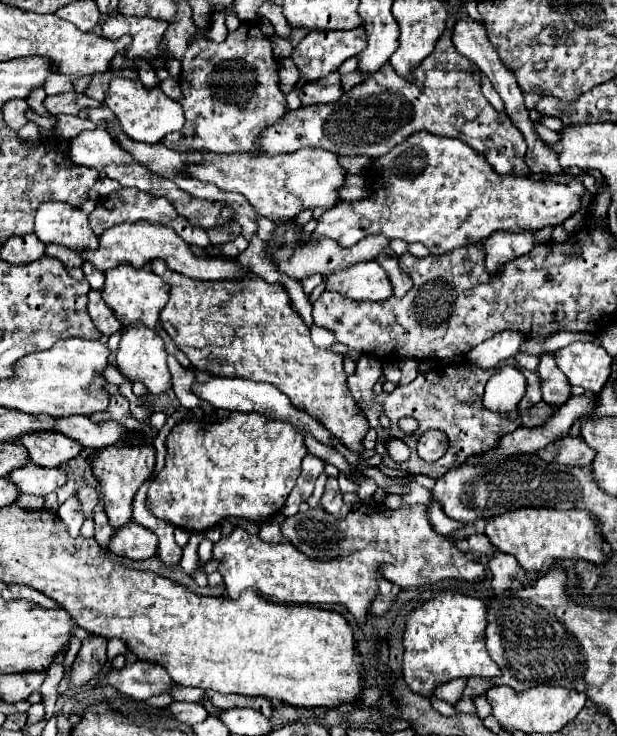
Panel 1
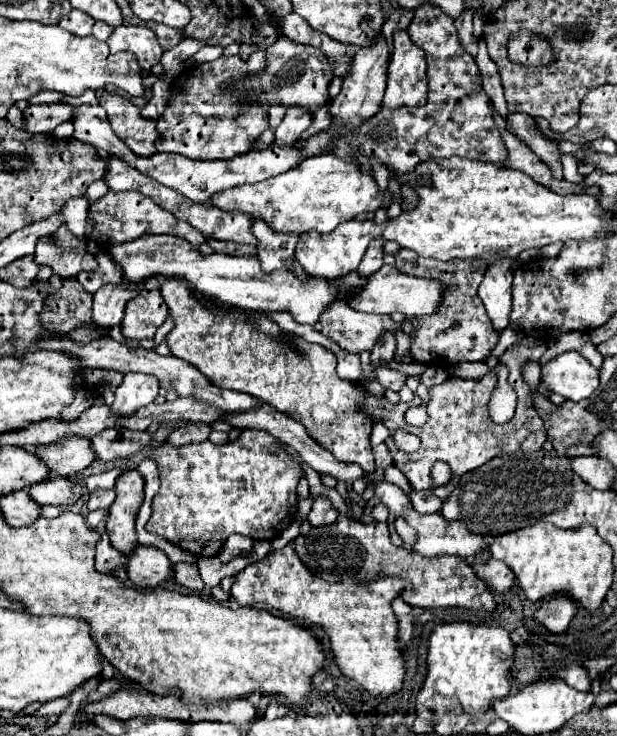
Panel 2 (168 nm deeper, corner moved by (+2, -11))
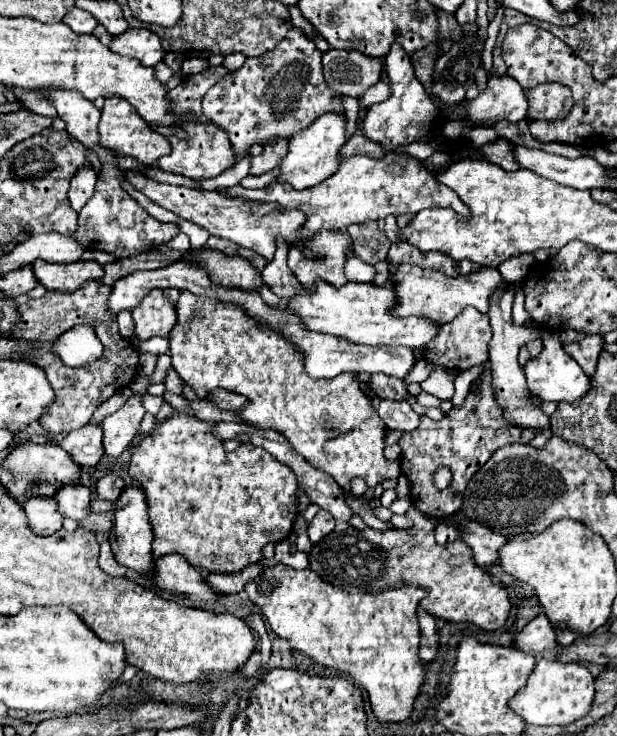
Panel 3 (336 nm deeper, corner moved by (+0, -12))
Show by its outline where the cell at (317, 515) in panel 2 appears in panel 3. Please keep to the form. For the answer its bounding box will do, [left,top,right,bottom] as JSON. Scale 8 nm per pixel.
[307,510,335,544]

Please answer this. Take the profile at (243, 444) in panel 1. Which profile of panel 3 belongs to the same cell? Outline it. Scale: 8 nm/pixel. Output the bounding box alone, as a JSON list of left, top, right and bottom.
[129,414,297,572]

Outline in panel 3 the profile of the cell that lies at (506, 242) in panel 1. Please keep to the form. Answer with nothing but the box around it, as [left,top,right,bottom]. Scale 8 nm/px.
[487,284,549,430]

